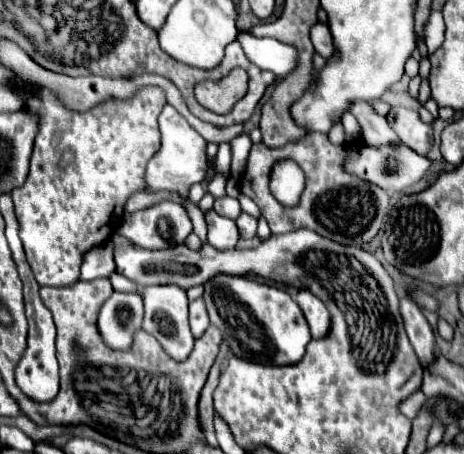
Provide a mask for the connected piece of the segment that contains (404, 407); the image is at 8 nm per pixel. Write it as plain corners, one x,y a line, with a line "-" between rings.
415,391
415,393
409,395
405,401
399,403
399,411
401,411
405,417
413,419
413,417
417,415
417,411
419,411
425,403
427,403
427,397
425,397
421,391

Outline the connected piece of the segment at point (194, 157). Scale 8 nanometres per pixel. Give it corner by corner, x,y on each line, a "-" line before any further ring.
165,105
163,113
159,115
159,127
161,127
161,149
147,165
145,191
147,193
175,191
181,197
187,197
189,187
193,183
203,183
207,175
207,153
205,153
207,141
201,135
197,135
197,131
171,105

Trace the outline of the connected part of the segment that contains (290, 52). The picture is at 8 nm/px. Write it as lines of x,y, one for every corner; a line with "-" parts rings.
239,33
237,41
241,43
247,59
263,71
271,71
277,79
285,77
297,63
297,53
293,47
277,43
271,37
255,37
251,33

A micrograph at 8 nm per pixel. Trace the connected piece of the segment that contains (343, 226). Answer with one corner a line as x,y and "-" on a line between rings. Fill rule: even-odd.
321,133
305,135
305,139
297,139
297,143
287,143
281,149
271,149
263,143
257,143
251,147
247,169
239,179
239,189
259,205
261,215
267,219
273,235
291,233
297,229
311,229
337,243
345,245
367,243
379,233
381,225
387,219
389,195
381,187
347,173
343,169
343,159
345,149
341,145
333,145
327,139
327,135
-
287,157
295,159
307,175
307,187
301,195
299,205
293,209
279,205
277,199
269,193
269,171
275,161

